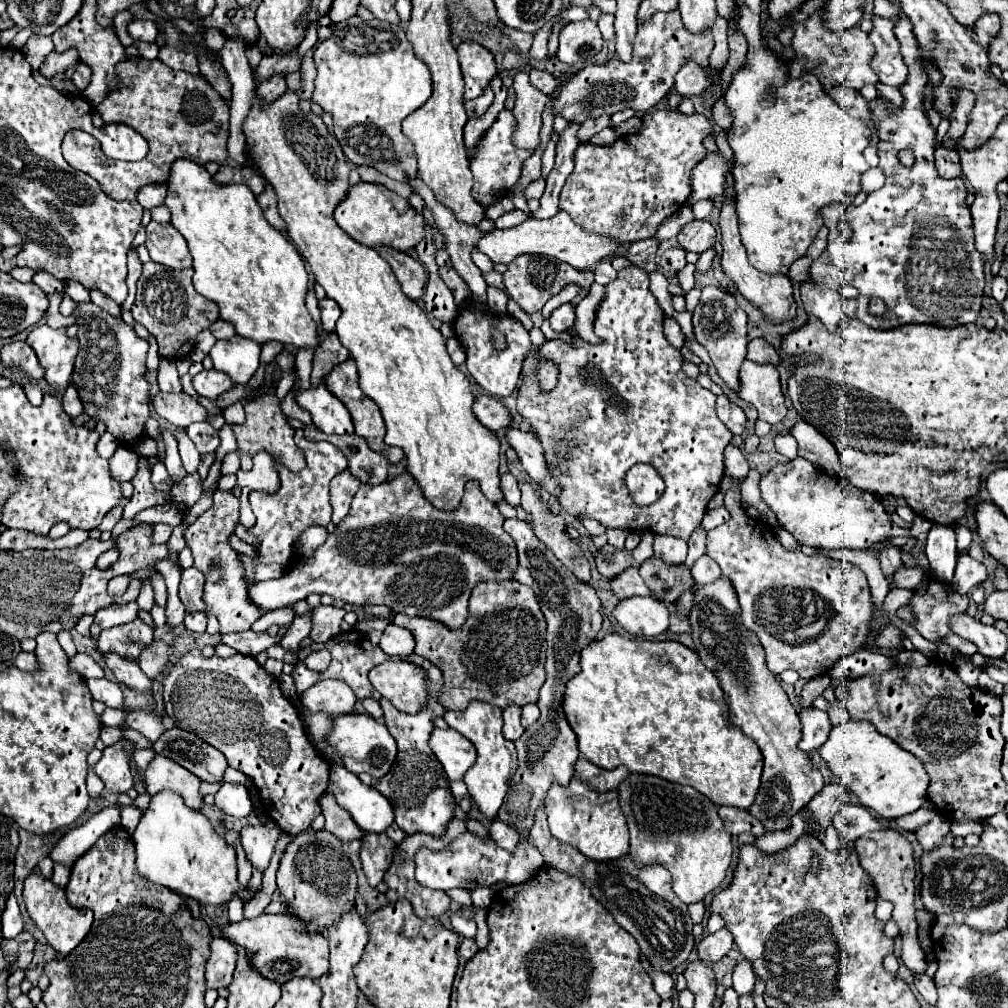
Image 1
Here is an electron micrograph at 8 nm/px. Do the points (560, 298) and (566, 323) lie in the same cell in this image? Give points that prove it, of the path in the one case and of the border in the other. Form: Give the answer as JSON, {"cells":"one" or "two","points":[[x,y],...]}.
{"cells":"two","points":[[549,319],[554,309],[558,309],[558,307],[560,307],[560,305],[564,305],[564,303],[572,302]]}

